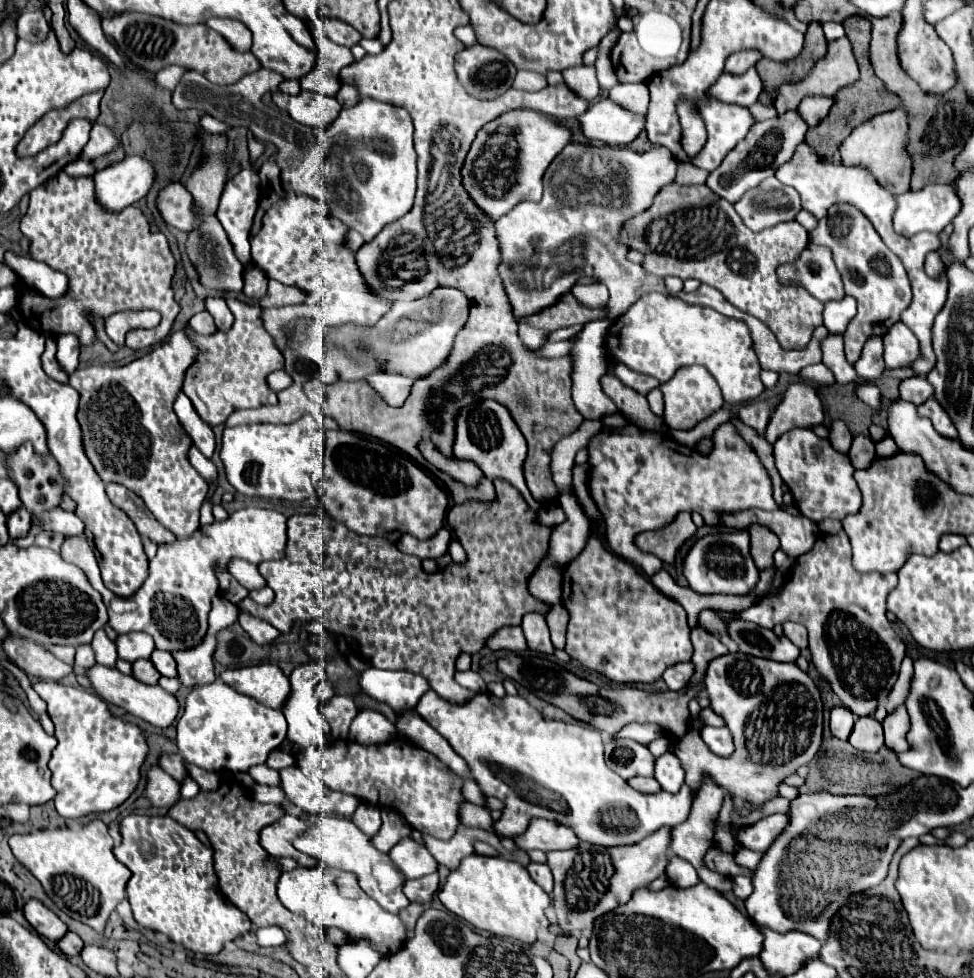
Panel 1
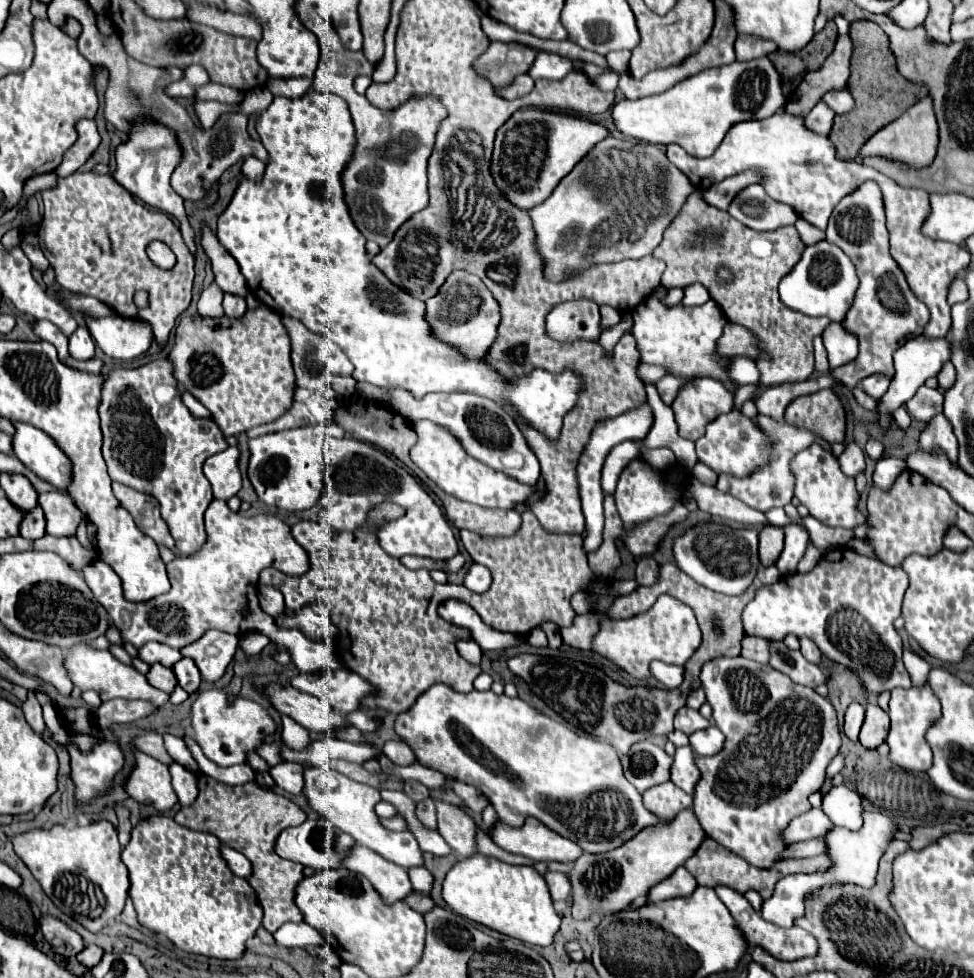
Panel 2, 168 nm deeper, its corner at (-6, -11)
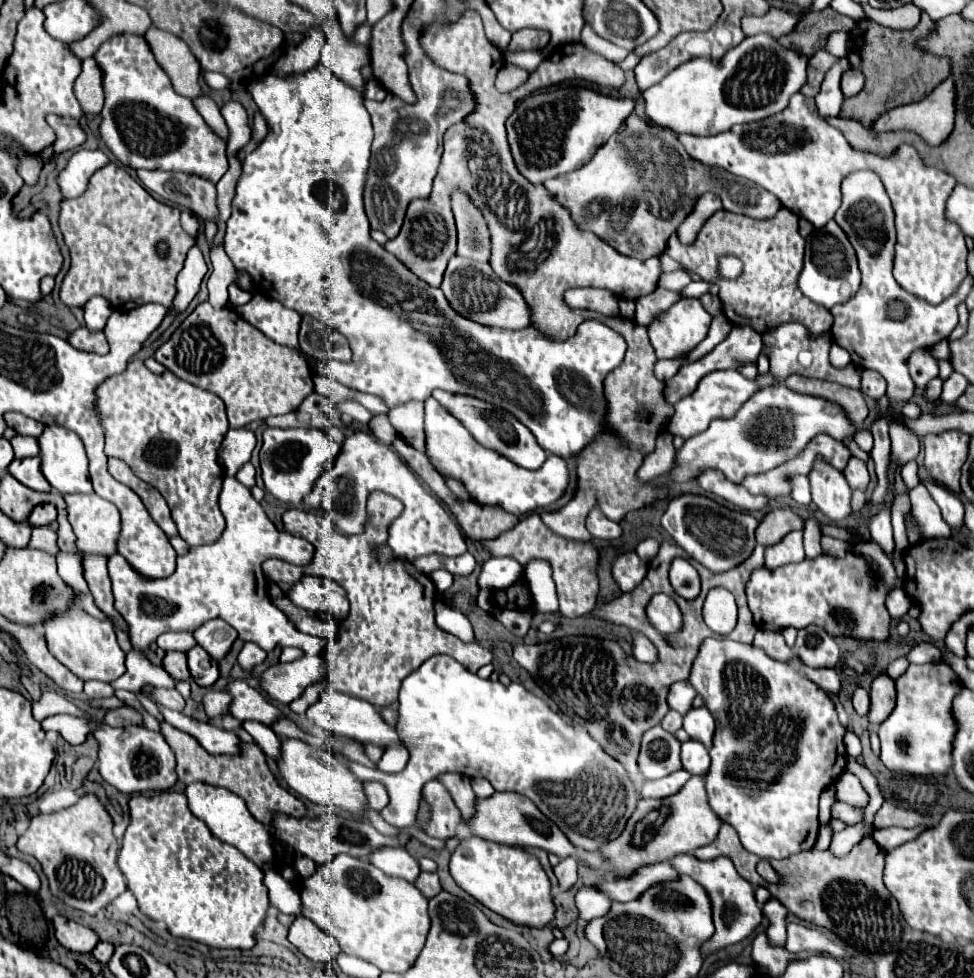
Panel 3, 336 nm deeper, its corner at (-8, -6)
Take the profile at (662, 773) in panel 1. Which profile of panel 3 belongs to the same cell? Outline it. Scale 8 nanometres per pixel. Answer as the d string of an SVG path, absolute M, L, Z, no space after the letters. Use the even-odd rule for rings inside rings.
M693 739L683 743L683 747L681 747L681 761L683 761L683 767L691 775L707 773L709 771L709 763L711 763L705 745L701 745L699 741L693 741Z

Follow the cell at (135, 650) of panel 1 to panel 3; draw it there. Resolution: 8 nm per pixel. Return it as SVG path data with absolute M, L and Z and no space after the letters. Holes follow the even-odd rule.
M169 631L169 633L163 633L157 639L157 643L165 651L189 651L189 649L193 649L197 645L193 633L189 633L189 631Z

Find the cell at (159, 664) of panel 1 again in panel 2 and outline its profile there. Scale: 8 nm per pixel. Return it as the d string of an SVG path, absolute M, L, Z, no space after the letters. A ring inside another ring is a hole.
M181 658L179 662L175 662L175 664L171 666L171 670L173 670L179 686L181 686L185 692L193 694L193 692L199 688L199 684L201 684L201 680L199 680L199 670L195 668L195 664L191 664L191 660Z

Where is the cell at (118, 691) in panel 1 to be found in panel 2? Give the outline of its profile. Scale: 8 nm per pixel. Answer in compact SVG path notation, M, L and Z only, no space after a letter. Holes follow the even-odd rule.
M77 644L71 648L71 654L65 658L65 668L69 672L69 678L75 686L81 690L95 690L103 702L113 698L125 698L125 700L145 700L151 702L155 712L163 708L163 704L169 702L169 694L159 692L157 688L151 688L143 674L139 674L133 666L125 666L119 660L111 656L111 652L99 652L89 648L87 644Z

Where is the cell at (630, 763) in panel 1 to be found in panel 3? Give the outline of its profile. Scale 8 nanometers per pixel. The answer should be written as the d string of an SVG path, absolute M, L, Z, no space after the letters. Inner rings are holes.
M661 725L651 727L643 735L639 769L645 779L661 779L681 769L681 743L679 739L665 731Z

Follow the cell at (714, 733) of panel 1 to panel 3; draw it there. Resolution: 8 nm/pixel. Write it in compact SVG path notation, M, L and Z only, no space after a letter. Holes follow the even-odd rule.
M691 707L683 715L683 729L689 733L691 739L701 741L707 749L711 747L713 741L713 727L715 727L713 717L705 707Z

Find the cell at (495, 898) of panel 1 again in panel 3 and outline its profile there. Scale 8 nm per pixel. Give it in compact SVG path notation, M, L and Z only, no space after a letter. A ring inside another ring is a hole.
M469 837L463 839L453 851L449 871L461 889L517 925L543 927L553 919L555 905L551 899L549 877L539 859L527 853L523 847L509 847L503 843L485 841L481 837Z

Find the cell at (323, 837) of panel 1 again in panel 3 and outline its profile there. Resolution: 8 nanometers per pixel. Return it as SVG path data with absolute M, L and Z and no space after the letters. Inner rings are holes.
M383 847L383 851L373 851L369 861L385 871L389 877L401 877L413 883L419 877L419 863L403 847Z

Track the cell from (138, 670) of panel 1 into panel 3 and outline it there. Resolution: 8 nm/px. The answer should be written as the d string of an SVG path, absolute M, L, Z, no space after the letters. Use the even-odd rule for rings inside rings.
M167 651L165 659L163 659L165 671L173 677L173 679L189 679L189 667L187 667L187 653L181 651Z

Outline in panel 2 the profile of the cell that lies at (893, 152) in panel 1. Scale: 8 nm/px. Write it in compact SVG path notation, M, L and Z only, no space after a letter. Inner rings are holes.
M923 98L917 104L913 104L907 112L903 112L903 116L899 116L897 120L893 120L891 124L887 124L885 128L881 128L875 136L871 136L863 148L859 150L857 160L863 160L867 156L879 156L879 158L887 158L887 160L895 160L901 164L907 164L911 168L927 168L937 152L937 120L935 120L935 112L931 108L931 98Z

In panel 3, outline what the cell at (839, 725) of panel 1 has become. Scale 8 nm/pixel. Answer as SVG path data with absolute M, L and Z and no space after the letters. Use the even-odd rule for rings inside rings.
M857 687L853 693L853 707L859 715L867 715L869 713L869 691L863 687Z

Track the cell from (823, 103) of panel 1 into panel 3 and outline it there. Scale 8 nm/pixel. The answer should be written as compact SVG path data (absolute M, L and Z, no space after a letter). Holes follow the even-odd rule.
M849 69L845 71L843 79L841 79L841 89L843 89L843 95L845 97L851 97L851 95L857 95L857 91L861 91L865 83L865 77L859 69Z

